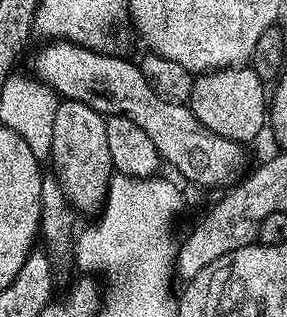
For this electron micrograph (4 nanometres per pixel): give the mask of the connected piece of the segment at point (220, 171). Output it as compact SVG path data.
M49 41L37 53L33 61L32 72L38 81L51 86L54 93L67 101L88 103L96 113L106 118L126 117L135 123L135 127L147 134L151 143L155 143L155 151L160 155L166 166L170 165L178 178L186 177L193 185L219 185L232 173L237 161L241 157L242 146L236 141L223 139L223 135L215 135L189 110L188 104L180 101L163 99L150 85L141 73L140 64L124 61L121 57L112 57L112 52L88 49L70 41Z

